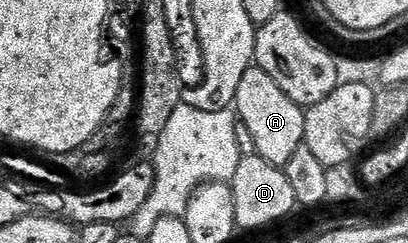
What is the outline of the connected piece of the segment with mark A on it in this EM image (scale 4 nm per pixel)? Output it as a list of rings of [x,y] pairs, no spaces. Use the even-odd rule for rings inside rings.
[[[251,66],[243,79],[239,81],[239,90],[235,101],[235,112],[239,120],[247,126],[254,139],[256,155],[263,157],[267,162],[283,166],[299,150],[305,142],[305,114],[306,109],[300,108],[279,86],[271,74],[262,68]]]

